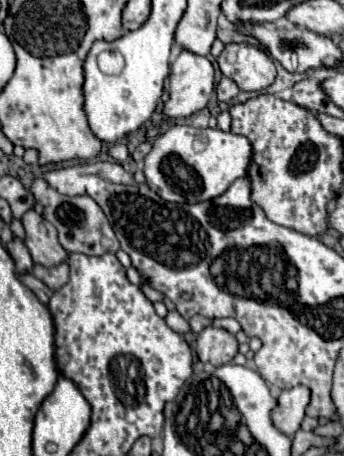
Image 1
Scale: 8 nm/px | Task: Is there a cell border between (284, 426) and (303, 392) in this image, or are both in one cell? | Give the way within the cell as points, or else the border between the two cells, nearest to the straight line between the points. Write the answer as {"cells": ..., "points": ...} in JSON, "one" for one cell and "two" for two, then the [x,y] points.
{"cells":"one","points":[[297,409]]}

